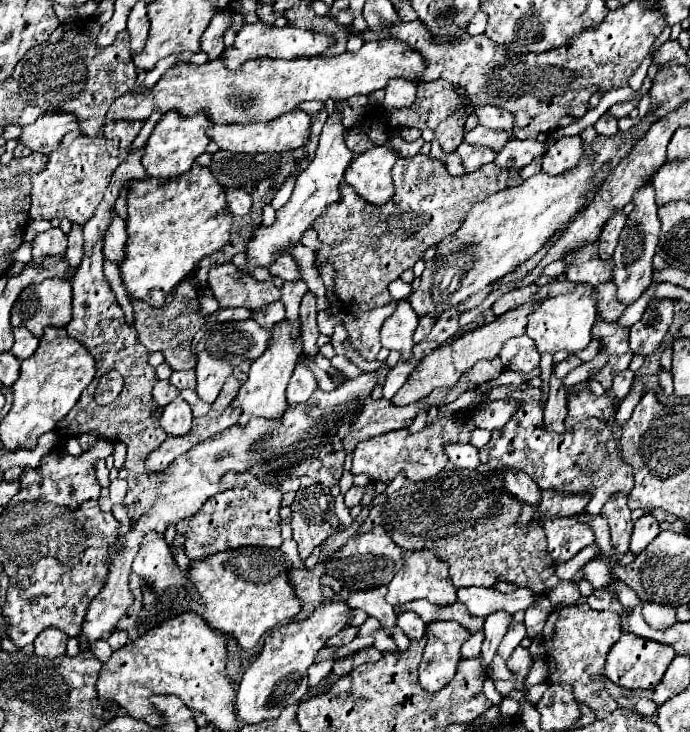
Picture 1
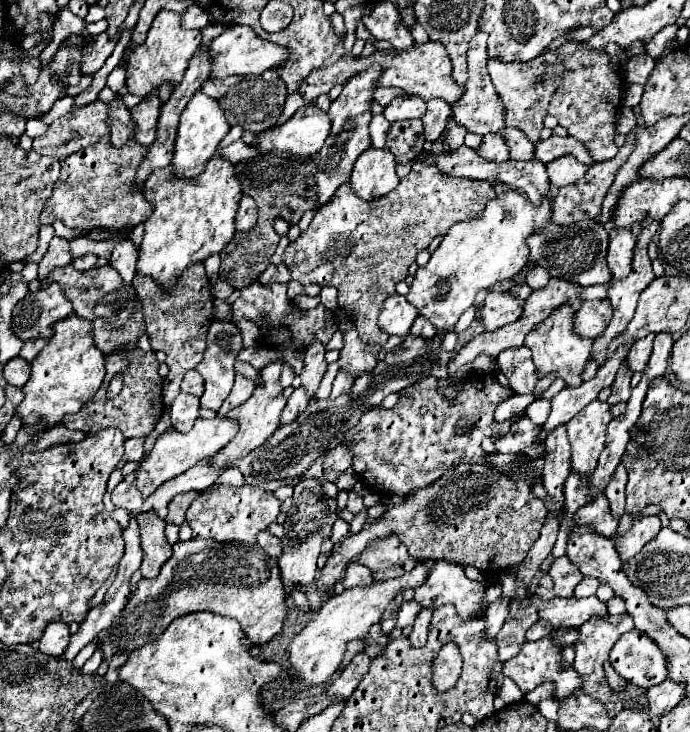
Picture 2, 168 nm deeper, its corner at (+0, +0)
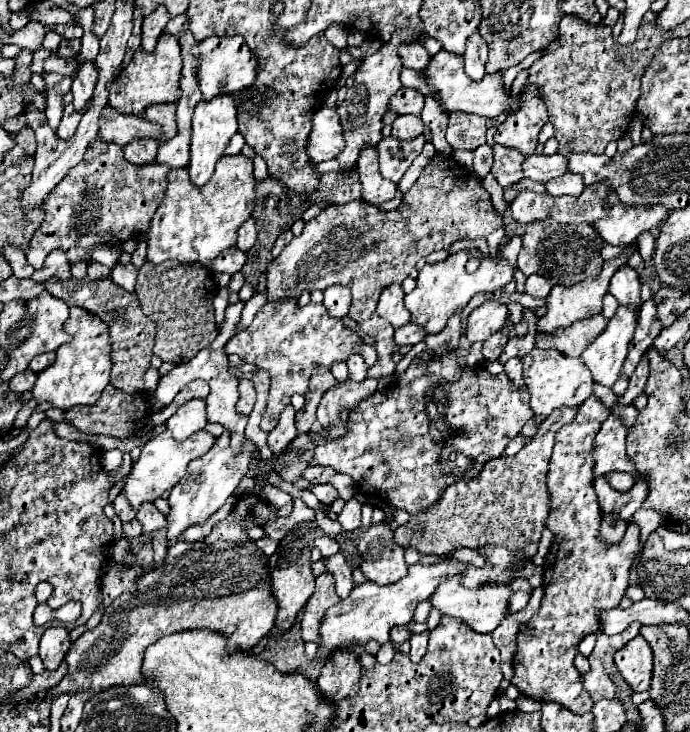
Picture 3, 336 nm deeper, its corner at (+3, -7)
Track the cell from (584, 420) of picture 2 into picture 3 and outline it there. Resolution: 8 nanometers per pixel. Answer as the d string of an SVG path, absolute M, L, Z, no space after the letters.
M590 396L586 402L580 404L580 412L574 418L574 422L562 426L556 432L556 444L550 458L550 470L548 470L548 494L550 494L550 516L546 520L546 528L554 534L554 544L550 548L550 554L544 562L544 598L538 614L530 620L528 628L534 630L532 636L526 636L524 632L518 634L518 650L512 660L514 676L512 684L520 690L520 694L534 698L538 702L558 702L564 708L568 708L574 714L586 714L592 710L594 700L590 694L582 688L582 674L574 668L574 656L578 654L576 644L586 634L598 634L598 618L596 614L606 608L616 608L620 598L624 596L628 588L628 574L630 568L642 548L640 542L640 528L638 524L630 522L626 528L624 538L618 544L604 544L598 540L598 530L602 521L602 512L596 492L594 492L594 436L598 434L602 422L610 416L610 410L602 400L596 396Z

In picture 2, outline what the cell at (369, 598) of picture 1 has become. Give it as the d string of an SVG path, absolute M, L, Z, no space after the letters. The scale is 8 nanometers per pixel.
M349 563L345 569L345 577L343 577L343 587L351 589L351 587L361 587L361 585L371 585L373 583L373 575L367 567L359 565L359 563Z

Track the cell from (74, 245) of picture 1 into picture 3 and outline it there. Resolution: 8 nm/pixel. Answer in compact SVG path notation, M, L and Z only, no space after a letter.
M90 262L88 264L88 278L90 280L98 280L98 278L106 278L110 274L110 268L108 266L102 266L98 262Z

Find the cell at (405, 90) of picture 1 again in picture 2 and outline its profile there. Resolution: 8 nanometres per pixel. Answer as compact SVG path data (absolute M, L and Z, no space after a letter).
M395 97L385 107L387 121L405 121L405 119L421 119L427 111L425 101L417 101L417 97Z

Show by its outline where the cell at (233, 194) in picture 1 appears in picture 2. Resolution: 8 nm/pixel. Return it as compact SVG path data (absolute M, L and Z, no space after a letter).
M249 195L243 197L235 223L237 223L237 231L251 231L257 225L257 205Z

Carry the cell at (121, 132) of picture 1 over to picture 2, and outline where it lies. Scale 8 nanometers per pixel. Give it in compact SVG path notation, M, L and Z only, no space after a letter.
M157 95L145 97L139 105L131 109L133 121L137 121L135 141L141 145L151 145L157 137L157 119L161 113L161 101Z

